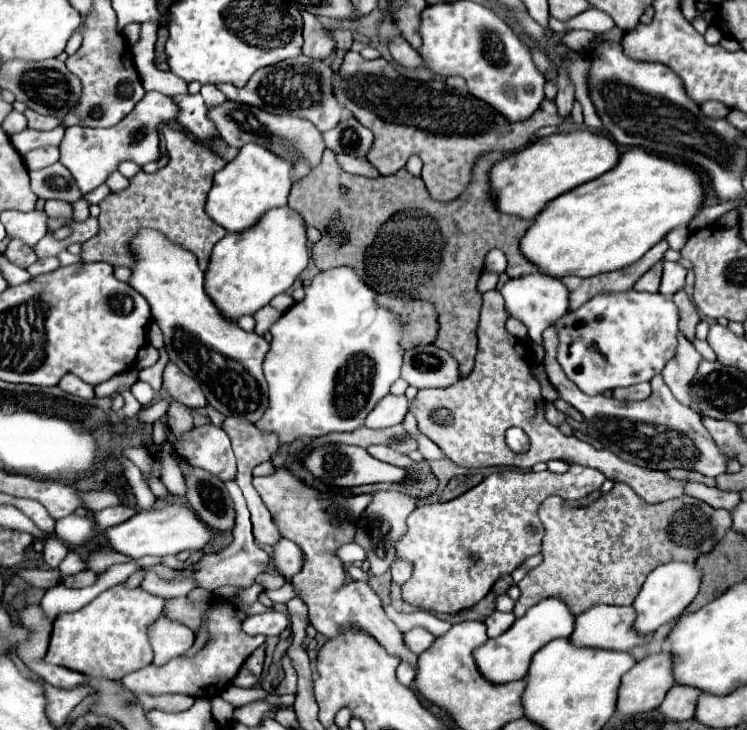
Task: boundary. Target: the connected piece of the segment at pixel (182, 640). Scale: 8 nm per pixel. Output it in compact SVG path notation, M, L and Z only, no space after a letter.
M161 614L159 622L153 624L149 636L153 642L151 644L153 652L155 652L153 664L165 664L171 658L185 654L195 642L195 634L189 632L189 628L185 628L183 624L167 620L165 614Z

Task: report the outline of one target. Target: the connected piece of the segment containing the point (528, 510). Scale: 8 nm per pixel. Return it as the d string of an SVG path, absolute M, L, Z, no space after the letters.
M571 464L565 474L553 474L549 470L545 472L505 470L487 476L481 484L445 504L441 502L419 504L407 518L405 536L401 536L401 542L397 542L397 560L407 560L413 568L411 578L401 588L403 600L421 610L433 610L445 614L455 614L459 610L475 606L479 600L485 598L485 594L491 590L497 578L501 578L503 574L511 574L523 560L541 552L541 540L545 530L537 516L537 508L547 496L555 494L561 496L563 500L579 500L599 490L603 482L605 482L603 472L579 464Z

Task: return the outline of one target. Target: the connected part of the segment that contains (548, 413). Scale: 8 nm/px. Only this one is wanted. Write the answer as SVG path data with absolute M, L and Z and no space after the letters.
M551 402L545 404L545 420L554 426L559 426L565 421L566 416L559 412Z

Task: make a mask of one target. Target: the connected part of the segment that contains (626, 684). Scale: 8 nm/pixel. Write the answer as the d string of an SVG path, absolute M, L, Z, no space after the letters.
M657 652L637 662L625 676L619 688L617 712L637 714L657 708L669 688L675 684L673 654Z

